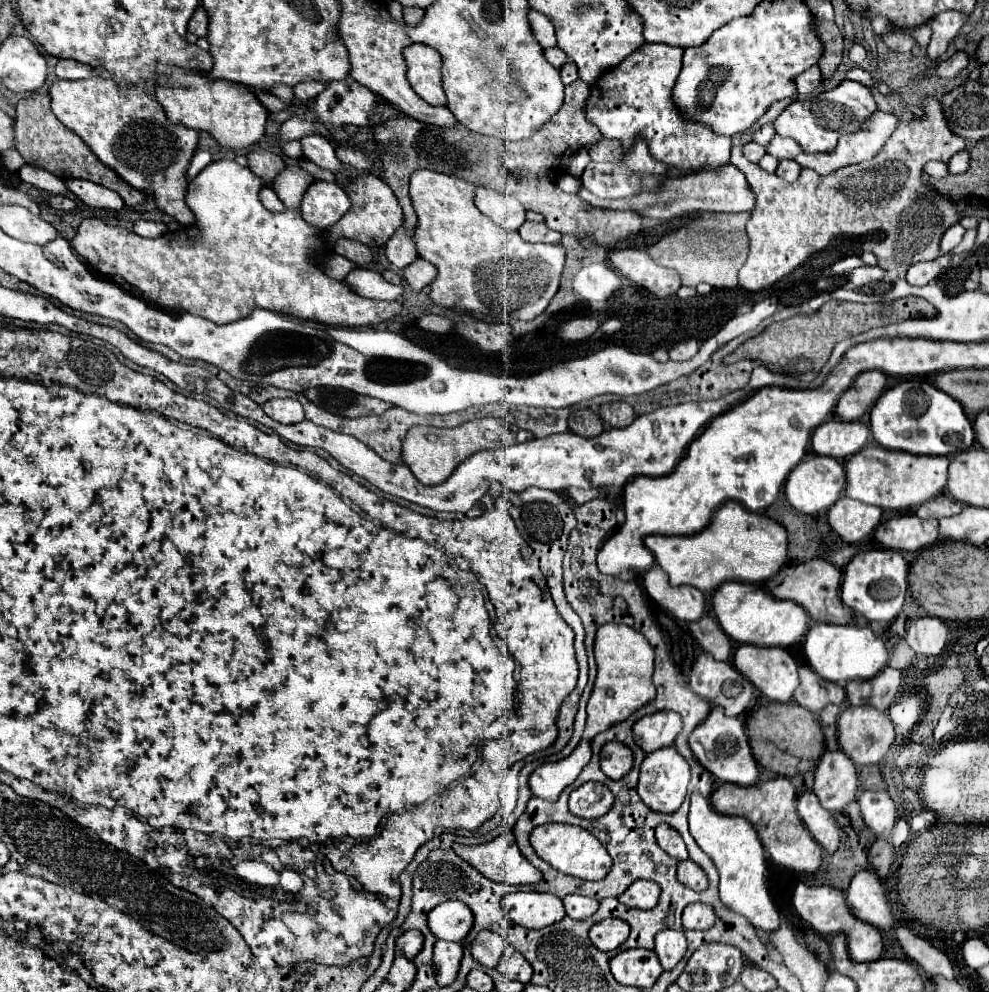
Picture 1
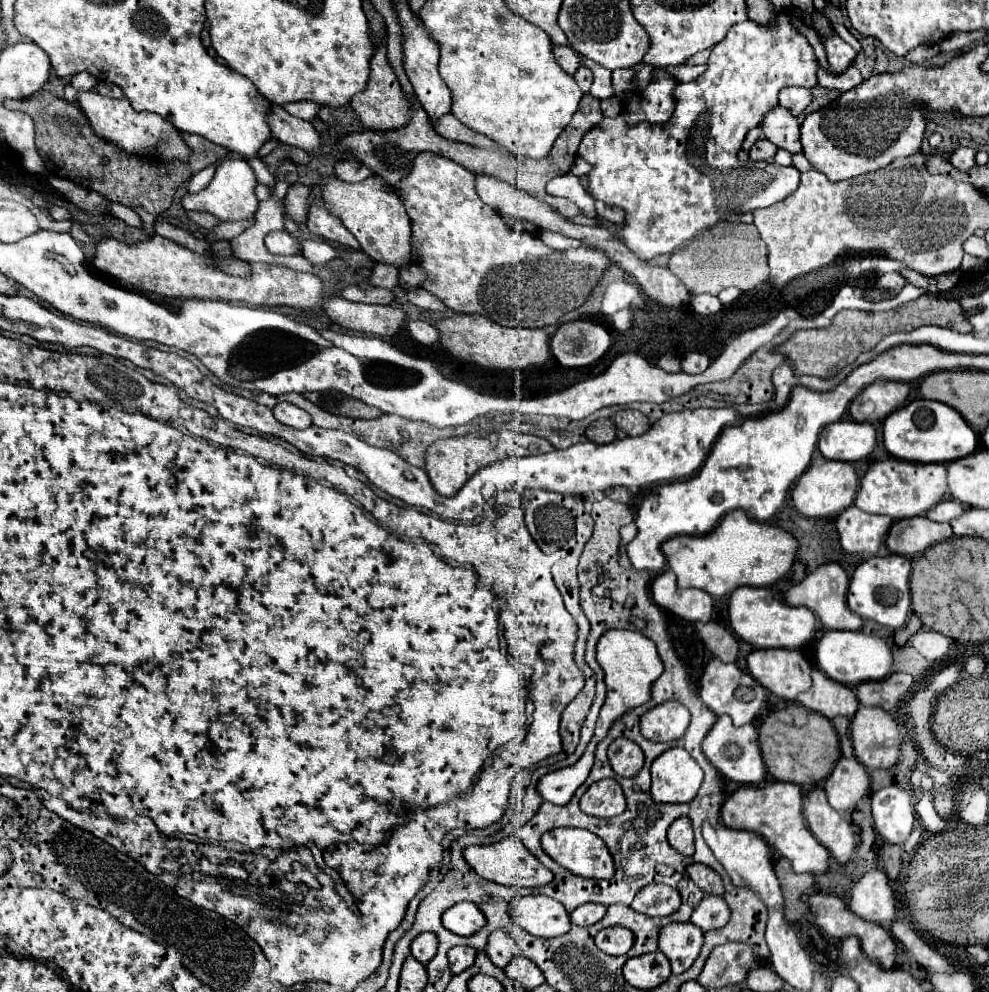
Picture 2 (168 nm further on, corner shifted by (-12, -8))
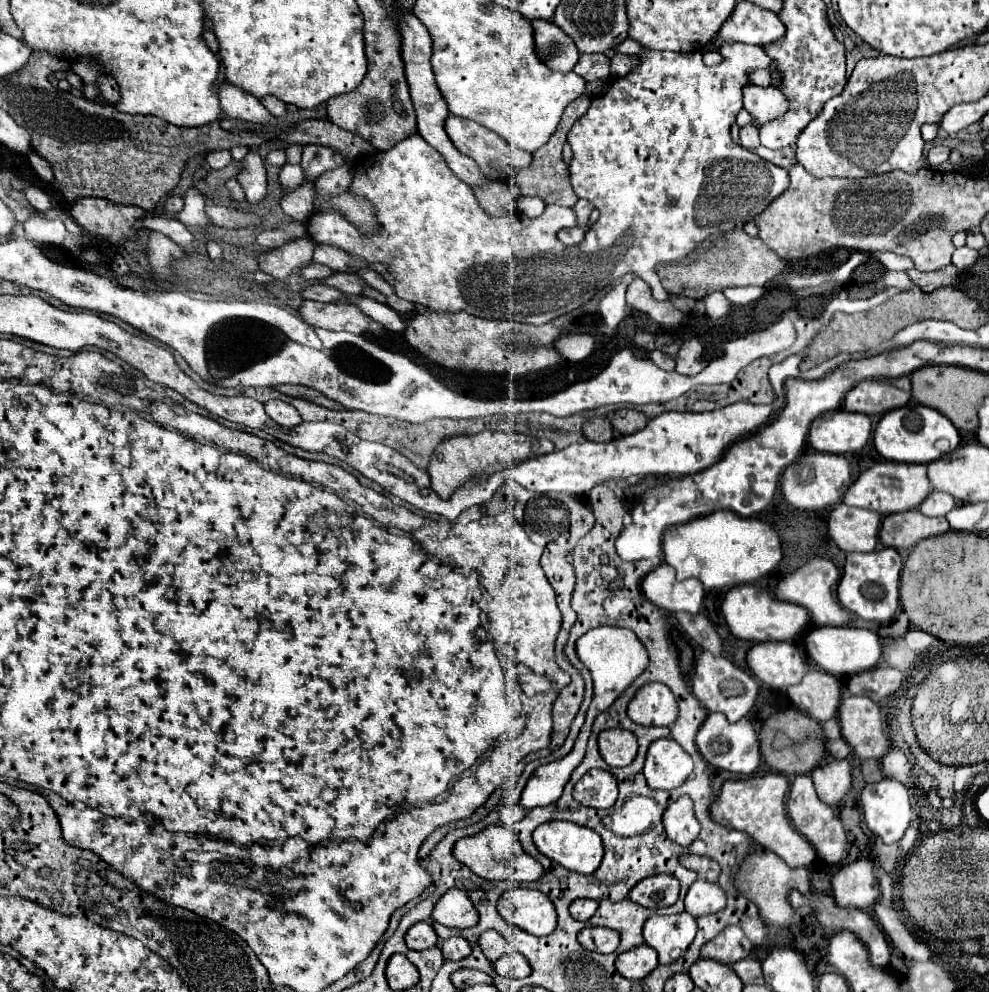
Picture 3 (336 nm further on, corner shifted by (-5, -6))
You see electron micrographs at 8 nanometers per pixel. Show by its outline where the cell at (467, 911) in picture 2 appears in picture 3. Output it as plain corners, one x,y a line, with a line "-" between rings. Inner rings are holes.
462,889
446,891
434,905
432,919
446,927
474,927
478,923
478,911

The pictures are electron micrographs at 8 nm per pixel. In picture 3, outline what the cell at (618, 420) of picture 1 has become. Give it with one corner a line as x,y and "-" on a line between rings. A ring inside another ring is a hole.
620,409
614,413
612,417
612,427
616,429
616,433
620,435
628,435
628,433
636,433
640,429
644,429
648,423
646,415
636,411
636,409

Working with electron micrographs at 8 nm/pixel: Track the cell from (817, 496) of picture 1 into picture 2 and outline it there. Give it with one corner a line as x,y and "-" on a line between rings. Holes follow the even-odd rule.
825,461
823,465
811,465
799,477
799,481
795,483
795,487
791,491
791,499
793,499
793,505
797,507
797,511
803,513
805,517
831,517
831,515
835,517
853,503
857,487
859,487
859,479
857,479
851,463

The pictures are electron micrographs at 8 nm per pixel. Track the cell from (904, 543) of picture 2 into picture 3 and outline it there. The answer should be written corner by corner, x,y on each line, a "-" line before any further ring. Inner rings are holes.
918,509
884,517
880,541
886,547
908,549
926,537
946,533
950,529
946,517
926,517

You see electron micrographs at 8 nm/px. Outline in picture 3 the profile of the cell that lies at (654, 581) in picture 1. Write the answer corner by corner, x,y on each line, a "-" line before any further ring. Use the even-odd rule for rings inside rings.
668,563
658,565
652,573
644,577
642,591
648,597
648,601
672,613
698,613
704,599
704,587
700,585
700,581
676,581
676,571

